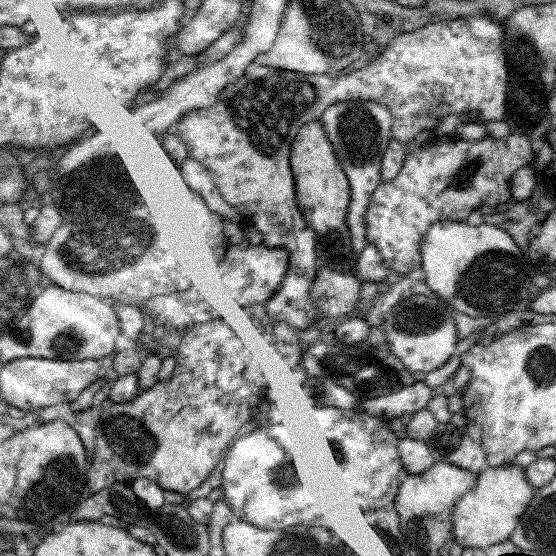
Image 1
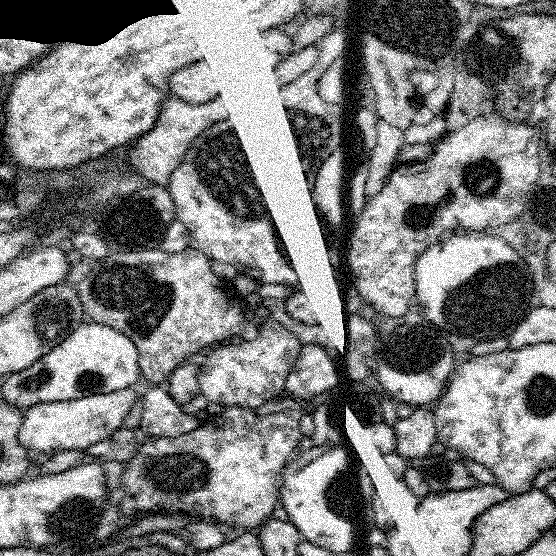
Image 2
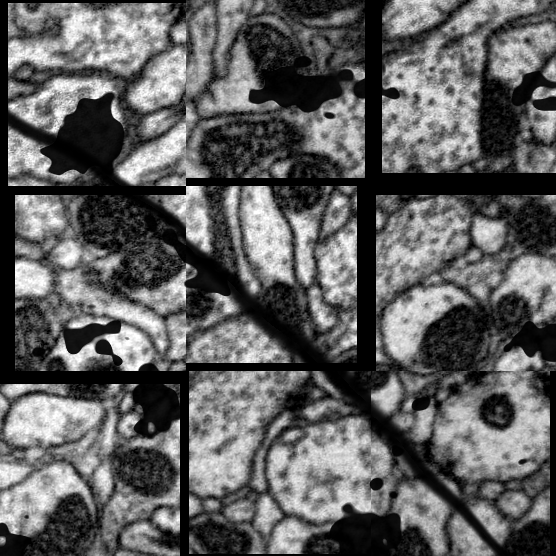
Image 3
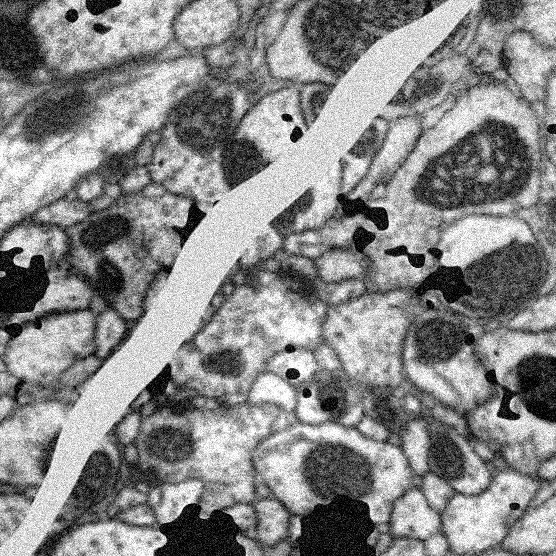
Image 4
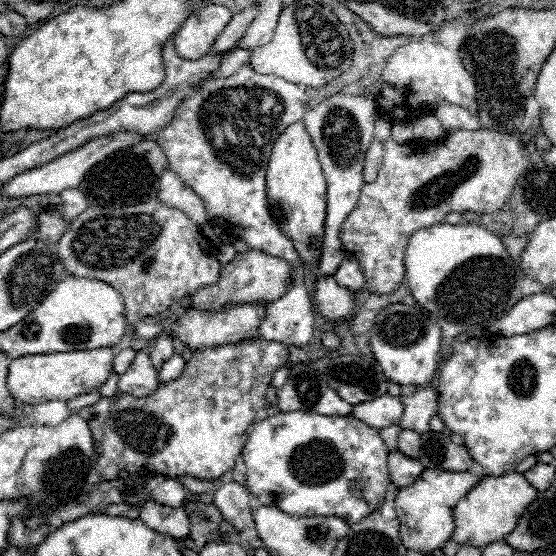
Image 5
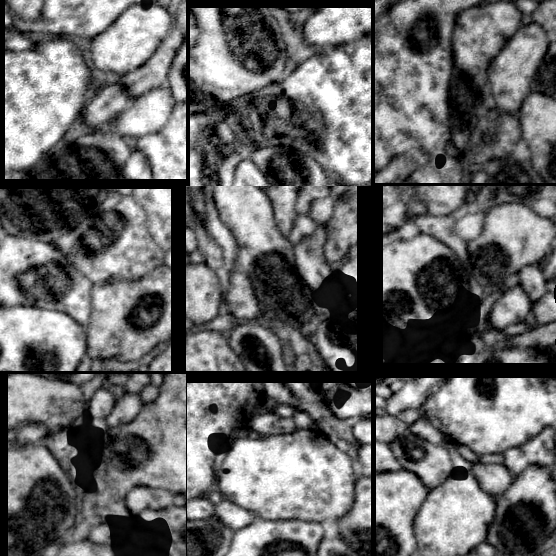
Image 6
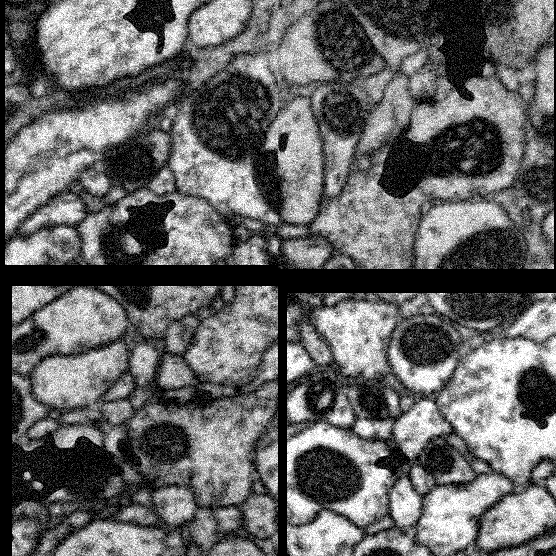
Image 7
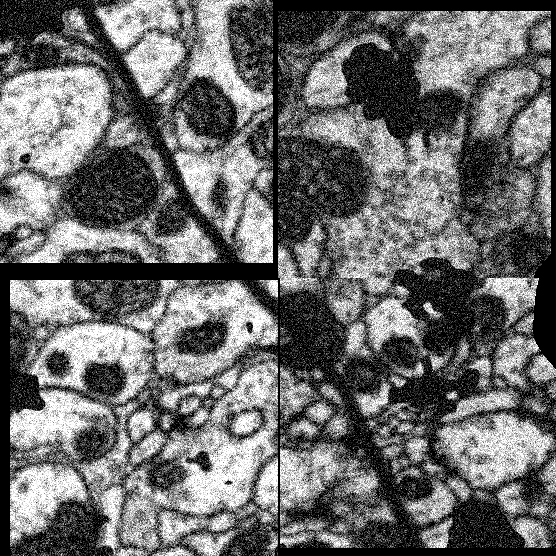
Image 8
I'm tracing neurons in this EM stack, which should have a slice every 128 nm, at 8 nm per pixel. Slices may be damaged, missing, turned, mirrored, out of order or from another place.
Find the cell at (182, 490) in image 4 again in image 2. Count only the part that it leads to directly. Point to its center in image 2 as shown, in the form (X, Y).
(204, 537)

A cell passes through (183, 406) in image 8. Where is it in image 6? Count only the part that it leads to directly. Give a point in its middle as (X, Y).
(137, 381)

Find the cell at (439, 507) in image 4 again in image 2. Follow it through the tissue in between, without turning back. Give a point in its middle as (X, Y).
(414, 480)

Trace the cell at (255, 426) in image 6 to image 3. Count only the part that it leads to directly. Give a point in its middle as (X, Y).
(328, 409)

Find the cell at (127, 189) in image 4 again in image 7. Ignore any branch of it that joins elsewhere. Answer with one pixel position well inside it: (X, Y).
(164, 183)

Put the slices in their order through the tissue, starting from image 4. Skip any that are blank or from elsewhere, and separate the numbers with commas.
4, 7, 2, 5, 1, 3, 6, 8

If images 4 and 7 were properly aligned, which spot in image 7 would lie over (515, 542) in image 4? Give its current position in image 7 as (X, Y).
(497, 535)

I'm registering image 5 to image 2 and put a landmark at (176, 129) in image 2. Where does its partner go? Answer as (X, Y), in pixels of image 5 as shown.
(176, 82)

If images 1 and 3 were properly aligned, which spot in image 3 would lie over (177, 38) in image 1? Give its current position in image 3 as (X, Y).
(146, 93)

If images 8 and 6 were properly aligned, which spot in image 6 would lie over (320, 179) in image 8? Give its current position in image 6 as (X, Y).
(309, 131)

